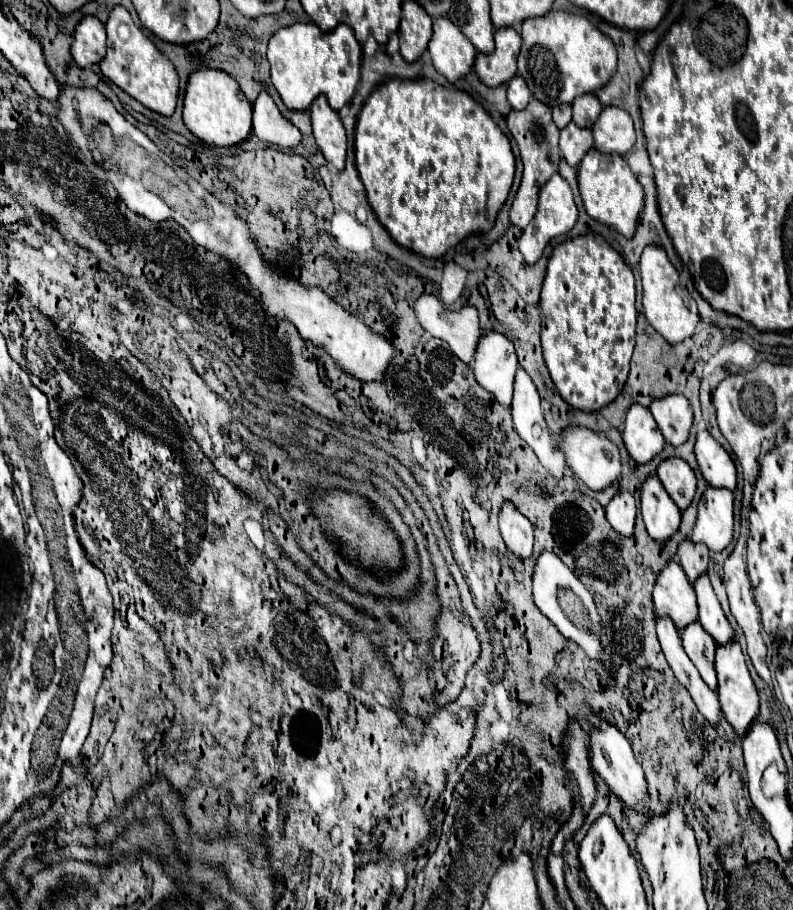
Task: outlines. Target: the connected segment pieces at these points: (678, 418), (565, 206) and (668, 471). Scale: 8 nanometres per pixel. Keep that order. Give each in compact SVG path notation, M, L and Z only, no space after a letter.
M663 396L653 400L649 408L667 444L681 446L687 442L693 424L693 408L685 396Z
M553 174L553 178L539 190L539 204L537 204L537 214L533 218L533 222L529 222L529 226L523 230L521 238L519 238L519 250L525 258L525 262L535 264L545 246L549 244L549 240L553 240L555 236L561 236L565 232L569 232L577 222L577 206L573 202L573 192L569 188L569 184L561 178L561 174Z
M667 458L659 464L657 474L659 474L659 480L663 482L665 490L673 498L673 502L681 510L685 510L691 504L695 486L697 486L691 466L681 458Z

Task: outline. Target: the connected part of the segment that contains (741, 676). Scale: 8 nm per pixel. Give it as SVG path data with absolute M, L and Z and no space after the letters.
M729 640L729 644L717 646L715 672L717 672L717 680L719 680L717 696L719 696L719 702L721 702L723 716L729 720L729 724L735 728L735 732L739 736L743 736L747 732L747 728L751 726L751 722L755 720L757 712L759 712L759 698L757 698L755 684L753 684L753 680L749 676L741 646L739 646L737 640Z

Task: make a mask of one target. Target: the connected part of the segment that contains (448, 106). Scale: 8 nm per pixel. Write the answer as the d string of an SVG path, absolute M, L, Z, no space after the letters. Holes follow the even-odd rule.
M393 78L393 80L387 80L385 84L381 84L365 102L359 118L357 118L357 126L355 126L355 166L359 170L359 176L365 184L365 190L367 190L367 198L369 198L369 204L373 208L373 212L377 214L379 222L387 228L387 232L391 234L391 238L403 246L403 248L409 248L421 256L427 256L427 258L441 258L451 246L455 246L463 236L475 232L479 228L479 232L483 230L489 230L501 204L505 202L507 194L509 194L509 188L513 184L513 174L515 174L515 156L511 152L511 144L507 140L507 136L497 128L497 124L491 120L491 116L475 102L471 100L469 94L465 92L457 92L455 98L447 96L447 92L443 90L443 86L439 86L437 82L433 80L399 80L399 78ZM479 214L479 222L477 220L471 220L471 216Z

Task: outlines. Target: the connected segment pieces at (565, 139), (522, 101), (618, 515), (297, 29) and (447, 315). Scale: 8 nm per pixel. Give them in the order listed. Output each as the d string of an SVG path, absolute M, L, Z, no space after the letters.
M569 122L561 130L561 154L569 166L577 166L589 148L593 148L593 134L589 128L579 128Z
M517 74L517 76L509 82L507 98L509 98L509 104L513 106L513 110L523 110L523 108L529 104L531 92L529 92L529 88L525 86L525 80L521 78L521 74Z
M621 490L613 496L613 500L605 508L607 522L611 528L621 534L621 536L631 536L633 526L635 526L635 516L637 516L637 500L631 492Z
M297 22L273 34L269 40L267 60L271 62L273 86L279 90L289 110L307 110L319 94L327 96L333 110L339 110L351 100L359 82L361 44L353 38L353 30L345 24L339 24L335 30L325 34L313 22Z
M423 294L415 302L415 316L423 330L445 340L459 360L471 364L477 340L481 336L477 310L473 306L463 306L459 312L451 312L445 310L435 296Z

